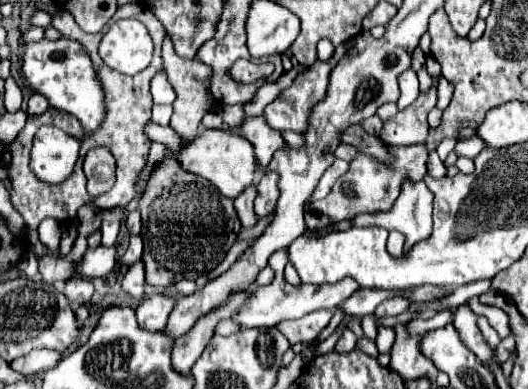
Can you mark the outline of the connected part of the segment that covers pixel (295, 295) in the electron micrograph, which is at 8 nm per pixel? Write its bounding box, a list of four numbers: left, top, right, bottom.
[234,248,360,328]

